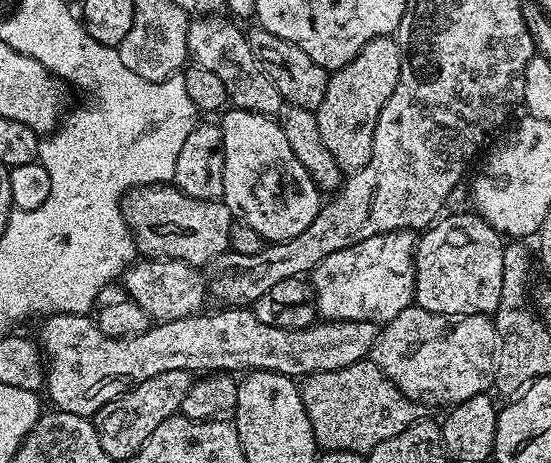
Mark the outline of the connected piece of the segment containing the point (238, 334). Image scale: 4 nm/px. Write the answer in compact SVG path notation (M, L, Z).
M223 307L220 308L220 313L207 313L208 311L200 312L193 317L182 317L176 321L160 321L152 324L151 328L146 329L143 333L133 333L130 336L111 336L108 333L103 333L99 329L98 324L90 316L82 313L56 313L48 316L47 321L43 325L43 341L41 340L41 349L45 354L45 390L51 396L52 406L55 409L60 409L66 413L73 415L81 415L82 417L91 419L94 418L95 413L101 408L105 407L105 403L109 403L113 399L117 399L126 393L132 385L140 385L145 383L147 379L153 379L153 375L165 375L165 371L181 371L182 369L190 369L192 371L236 371L235 369L243 369L242 371L253 369L269 369L283 373L286 377L294 377L302 379L309 373L320 373L321 371L329 371L333 369L340 369L341 367L349 367L353 363L364 360L370 354L373 343L375 342L375 335L377 332L376 322L373 321L328 321L326 319L320 320L320 325L307 325L304 329L292 327L290 329L282 329L276 325L269 323L261 323L261 319L257 319L254 311L247 307Z

